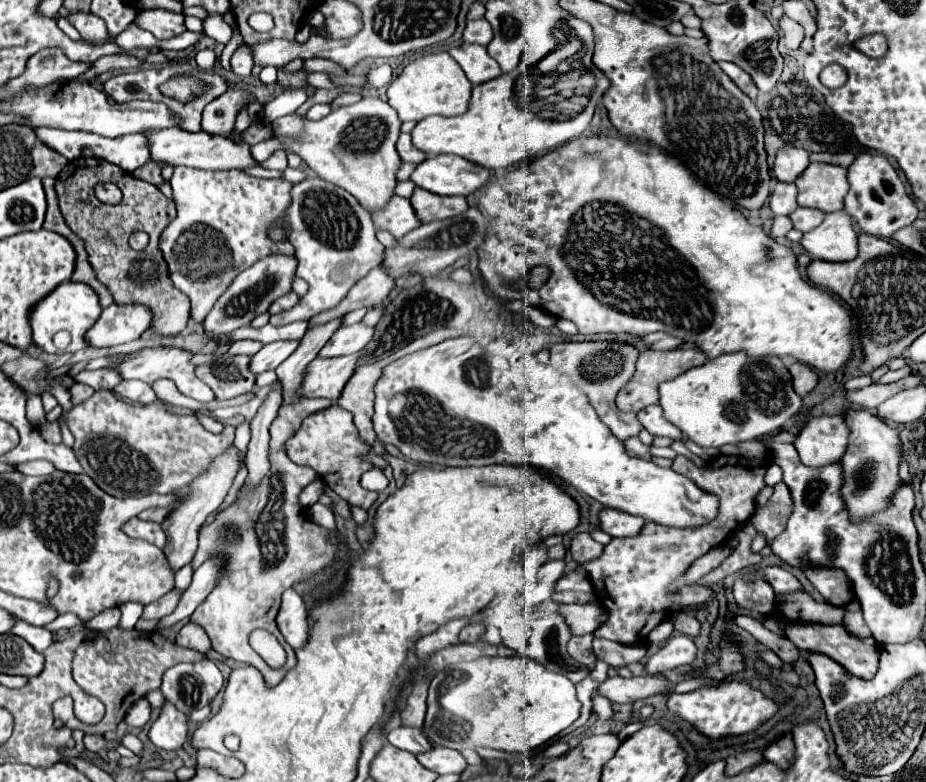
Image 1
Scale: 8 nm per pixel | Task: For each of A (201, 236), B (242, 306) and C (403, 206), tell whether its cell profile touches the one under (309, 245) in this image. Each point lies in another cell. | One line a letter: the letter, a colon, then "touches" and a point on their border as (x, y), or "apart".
A: touches (280, 240)
B: touches (296, 265)
C: touches (372, 221)

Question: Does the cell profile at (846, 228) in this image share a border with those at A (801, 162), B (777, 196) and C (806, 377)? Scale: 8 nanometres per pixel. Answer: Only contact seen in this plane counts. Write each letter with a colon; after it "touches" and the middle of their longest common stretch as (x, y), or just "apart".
A: apart
B: apart
C: apart

